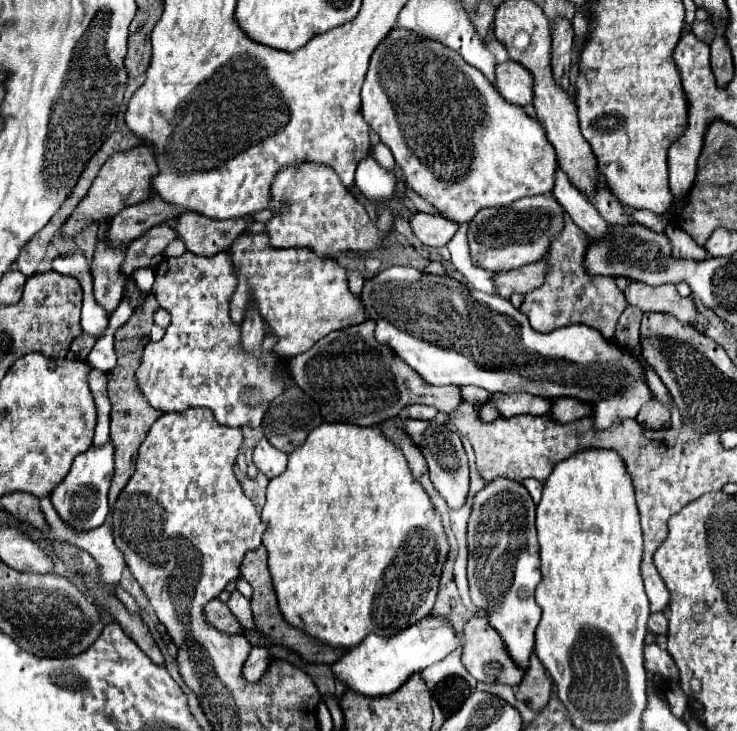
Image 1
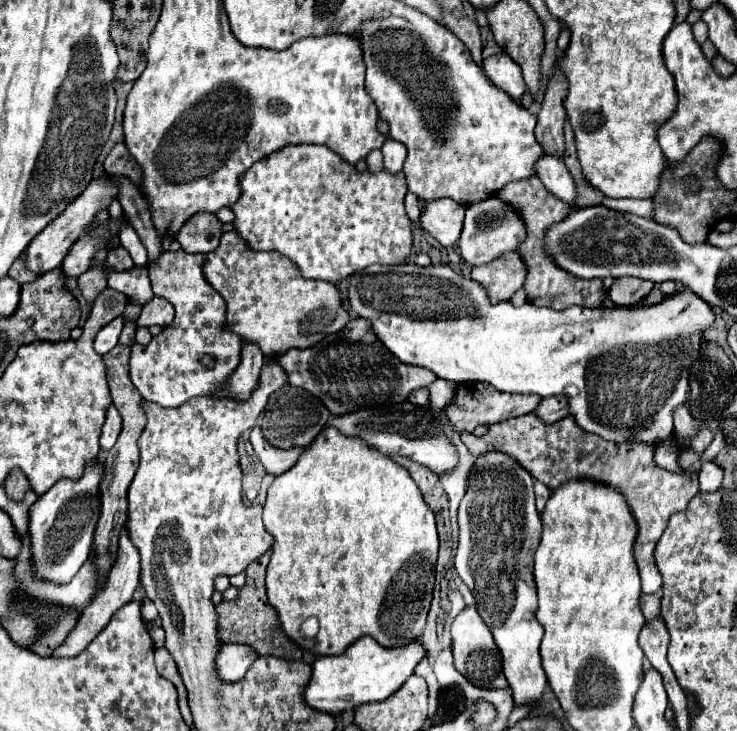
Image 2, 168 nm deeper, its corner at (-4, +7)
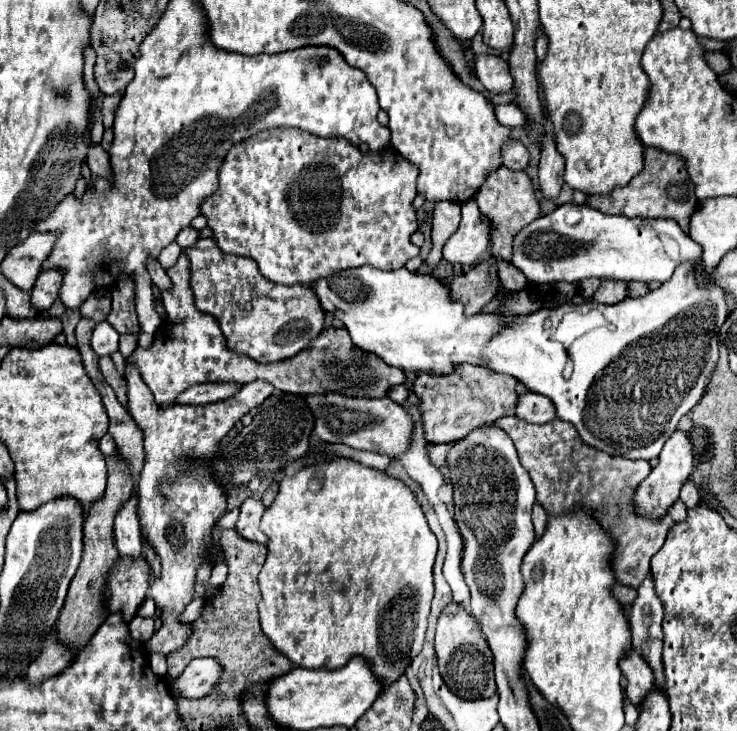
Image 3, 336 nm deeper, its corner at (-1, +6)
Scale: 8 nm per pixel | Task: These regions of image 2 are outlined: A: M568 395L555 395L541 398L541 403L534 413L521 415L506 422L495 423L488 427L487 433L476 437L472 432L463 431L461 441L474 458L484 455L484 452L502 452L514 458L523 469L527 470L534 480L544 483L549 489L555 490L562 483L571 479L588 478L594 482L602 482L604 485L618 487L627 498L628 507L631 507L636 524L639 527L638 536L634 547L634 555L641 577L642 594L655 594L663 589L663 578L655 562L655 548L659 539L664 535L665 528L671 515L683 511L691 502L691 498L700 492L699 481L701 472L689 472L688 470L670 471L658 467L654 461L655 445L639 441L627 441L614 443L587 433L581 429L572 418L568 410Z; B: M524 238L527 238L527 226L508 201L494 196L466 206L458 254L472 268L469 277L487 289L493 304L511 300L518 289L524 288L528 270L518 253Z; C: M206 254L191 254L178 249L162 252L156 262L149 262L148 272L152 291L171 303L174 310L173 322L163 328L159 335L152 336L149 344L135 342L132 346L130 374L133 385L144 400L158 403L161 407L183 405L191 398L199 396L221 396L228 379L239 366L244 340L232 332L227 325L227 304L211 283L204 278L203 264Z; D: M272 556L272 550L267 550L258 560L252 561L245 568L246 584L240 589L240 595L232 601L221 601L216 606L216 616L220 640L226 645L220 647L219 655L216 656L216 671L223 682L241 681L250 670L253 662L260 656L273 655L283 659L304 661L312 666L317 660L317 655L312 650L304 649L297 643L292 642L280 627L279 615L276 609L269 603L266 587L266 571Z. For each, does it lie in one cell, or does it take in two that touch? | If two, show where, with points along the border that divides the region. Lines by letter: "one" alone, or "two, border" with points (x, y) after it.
A: two, border (533, 414), (536, 414), (548, 423), (555, 422), (569, 415)
B: two, border (517, 251), (507, 251), (489, 262), (472, 268)
C: one
D: two, border (226, 643), (245, 643), (260, 655)

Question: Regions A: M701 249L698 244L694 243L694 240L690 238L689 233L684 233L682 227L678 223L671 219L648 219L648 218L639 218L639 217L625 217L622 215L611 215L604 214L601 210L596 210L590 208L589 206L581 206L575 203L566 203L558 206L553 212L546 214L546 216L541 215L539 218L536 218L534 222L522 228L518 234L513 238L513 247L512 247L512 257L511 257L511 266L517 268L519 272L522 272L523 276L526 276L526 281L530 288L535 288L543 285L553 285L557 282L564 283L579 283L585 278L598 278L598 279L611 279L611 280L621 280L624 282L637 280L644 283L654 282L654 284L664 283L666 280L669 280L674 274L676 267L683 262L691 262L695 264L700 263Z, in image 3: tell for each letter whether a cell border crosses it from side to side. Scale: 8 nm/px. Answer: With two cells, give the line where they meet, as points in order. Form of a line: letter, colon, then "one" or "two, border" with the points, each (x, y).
A: one

